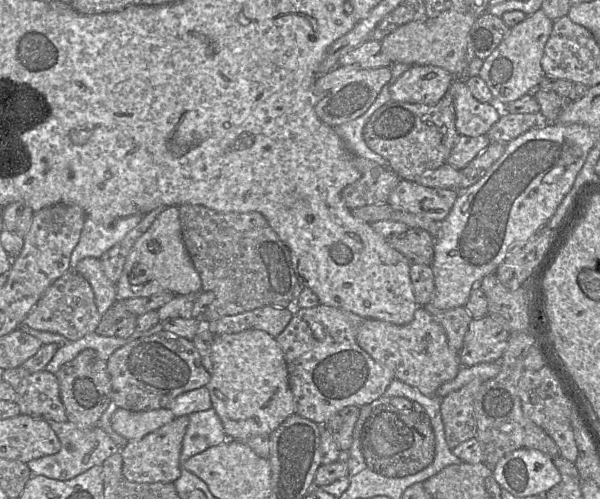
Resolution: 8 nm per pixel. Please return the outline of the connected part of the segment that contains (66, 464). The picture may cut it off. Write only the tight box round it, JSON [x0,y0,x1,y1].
[26,417,122,481]

